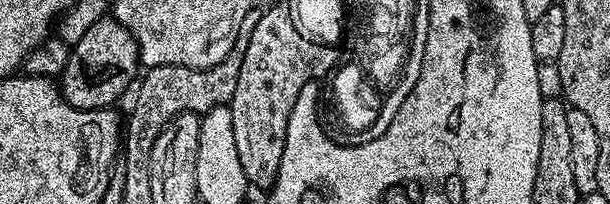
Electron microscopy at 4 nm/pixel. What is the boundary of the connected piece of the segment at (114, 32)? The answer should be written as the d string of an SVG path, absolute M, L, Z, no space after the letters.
M104 17L95 21L79 41L71 47L67 69L59 77L61 96L75 109L90 111L100 107L112 108L113 102L128 89L134 86L133 78L139 75L141 58L137 52L137 42L132 33L122 25L119 20L112 17Z

